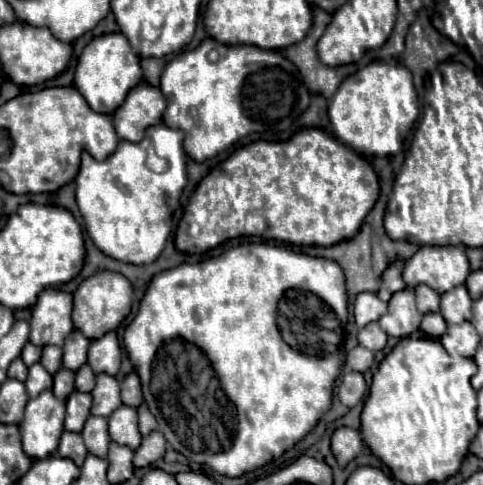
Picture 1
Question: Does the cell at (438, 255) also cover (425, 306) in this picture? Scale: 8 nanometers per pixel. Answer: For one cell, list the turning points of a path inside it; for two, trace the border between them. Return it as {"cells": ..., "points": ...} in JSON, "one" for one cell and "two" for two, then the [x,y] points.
{"cells":"two","points":[[414,289],[419,284],[426,284],[427,286],[430,286],[433,290],[436,290],[440,295]]}

